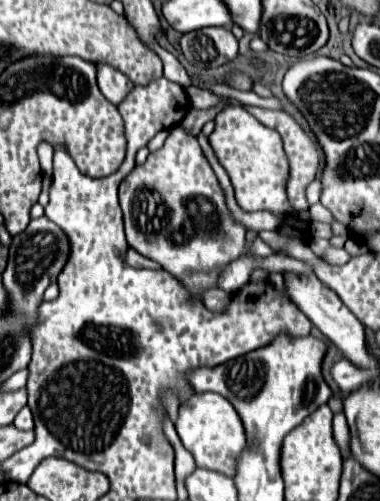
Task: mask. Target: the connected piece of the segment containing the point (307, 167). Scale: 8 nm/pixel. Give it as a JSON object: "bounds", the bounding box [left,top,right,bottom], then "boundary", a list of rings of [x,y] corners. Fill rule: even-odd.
{"bounds":[247,108,321,210],"boundary":[[[247,108],[249,114],[253,114],[261,124],[277,130],[283,140],[283,147],[290,165],[290,176],[287,183],[286,190],[291,192],[291,206],[295,210],[305,210],[307,200],[305,200],[305,188],[307,184],[315,178],[319,164],[321,164],[321,152],[317,146],[317,139],[314,134],[308,134],[291,116],[287,116],[285,112],[279,110],[265,110],[265,108]]]}

